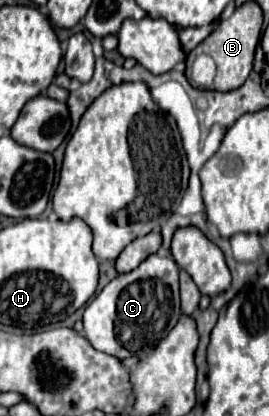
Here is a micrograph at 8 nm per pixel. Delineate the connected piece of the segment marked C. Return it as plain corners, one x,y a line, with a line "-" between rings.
158,253
150,255
146,261
142,261
134,271
122,273
116,279
112,279
86,307
84,319
86,319
86,339
96,351
114,355
118,359
128,357
146,357
176,325
180,317
180,295
178,295
178,267
170,257
160,257

